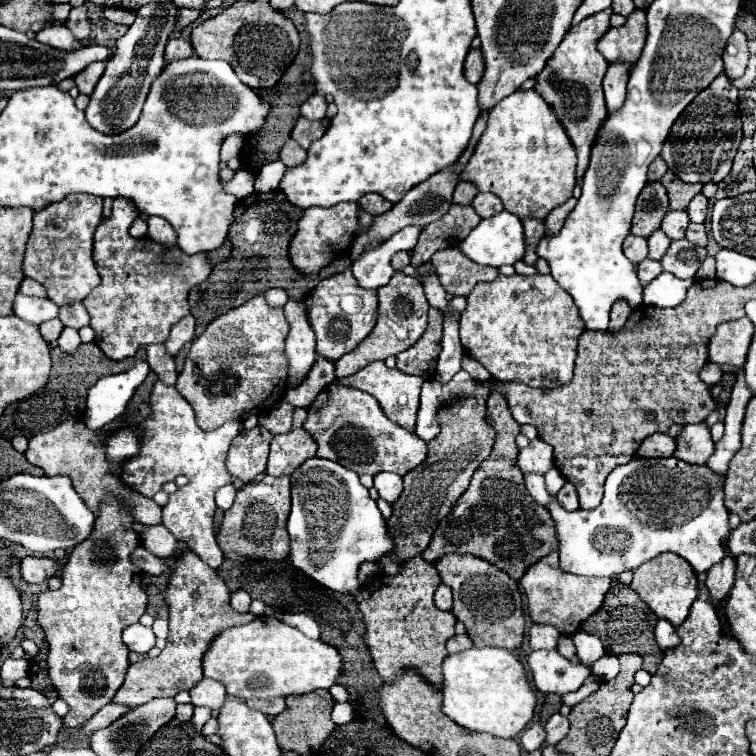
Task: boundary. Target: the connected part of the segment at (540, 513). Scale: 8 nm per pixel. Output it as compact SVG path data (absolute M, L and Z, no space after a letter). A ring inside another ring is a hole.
M496 390L490 394L486 406L488 422L496 430L492 454L474 472L470 486L458 498L454 510L438 524L438 530L422 558L426 558L426 562L436 562L444 554L472 554L498 566L510 578L520 580L534 562L558 546L558 536L550 512L540 508L534 498L526 494L526 486L522 482L524 476L516 466L520 448L514 438L520 432L520 424L512 418L506 398Z

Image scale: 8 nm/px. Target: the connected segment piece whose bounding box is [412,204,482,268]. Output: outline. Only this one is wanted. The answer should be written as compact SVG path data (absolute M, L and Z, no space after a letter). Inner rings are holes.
M452 206L438 222L422 228L416 248L412 250L412 266L422 266L444 248L460 244L482 218L474 212L472 206Z

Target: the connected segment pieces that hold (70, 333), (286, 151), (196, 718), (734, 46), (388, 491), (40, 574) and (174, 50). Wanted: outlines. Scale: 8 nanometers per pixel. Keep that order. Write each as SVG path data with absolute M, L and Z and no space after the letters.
M64 327L57 340L57 343L58 347L62 348L62 352L66 352L66 354L76 352L76 350L78 350L78 346L82 344L79 332L70 327Z
M292 138L284 144L284 148L280 152L280 160L286 166L300 166L306 160L306 156L308 156L308 152L302 146L298 146L298 142L294 142Z
M194 708L194 716L192 716L192 724L194 724L194 728L198 728L198 730L202 730L202 726L206 724L206 720L212 716L212 710L206 710L206 708Z
M734 30L724 50L724 72L730 80L736 80L744 74L748 64L748 38L744 32Z
M378 472L374 476L374 488L378 490L380 498L384 498L386 502L392 504L402 492L402 476L398 476L394 472Z
M26 556L26 558L20 562L20 572L22 572L22 578L24 578L26 582L42 584L46 578L58 574L62 562L64 562L64 560L56 562L56 560L52 560L52 558Z
M170 38L166 44L166 62L178 60L178 58L188 58L192 54L194 54L192 44L182 40L182 38Z

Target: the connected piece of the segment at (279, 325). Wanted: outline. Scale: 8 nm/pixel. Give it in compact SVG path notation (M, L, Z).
M264 294L250 298L246 304L214 318L210 326L192 342L188 358L184 362L184 370L178 376L176 390L188 400L196 414L196 422L202 430L214 430L222 426L226 420L246 420L250 414L262 416L270 412L274 402L280 402L286 392L286 356L284 356L284 340L290 332L290 324L286 322L284 308L274 308L266 302Z

